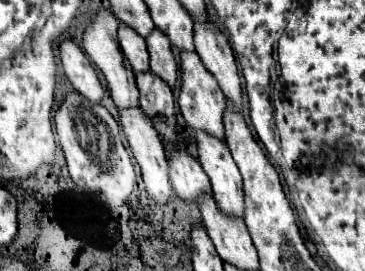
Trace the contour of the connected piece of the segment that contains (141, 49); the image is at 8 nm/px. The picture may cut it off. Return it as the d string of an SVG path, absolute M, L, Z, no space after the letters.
M120 23L118 25L118 41L120 41L122 53L130 61L134 73L140 73L140 71L148 71L150 69L150 65L148 65L150 59L148 59L146 43L144 43L144 39L132 27Z

